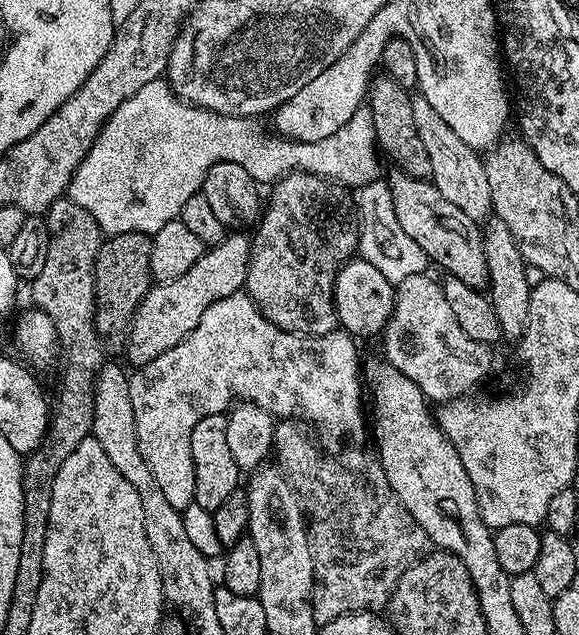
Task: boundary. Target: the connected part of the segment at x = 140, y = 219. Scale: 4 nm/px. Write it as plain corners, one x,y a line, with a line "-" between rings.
165,79
153,80
148,82
148,86
136,90
128,102
121,104
110,115
109,122
94,139
94,144
72,178
69,199
74,200
76,206
84,206
84,210
96,218
106,236
129,232
153,234
160,230
160,226
168,226
168,222
181,217
184,202
188,202
192,194
202,191
204,178
216,162
236,162
244,166
259,186
273,185
290,172
311,172
343,186
363,186
379,179
380,149
369,107
358,108
350,121
336,130
336,134
328,134
328,138
320,138
320,142
287,140
269,131
266,133
258,124
261,123
254,118
221,116
206,108
195,108
180,99

